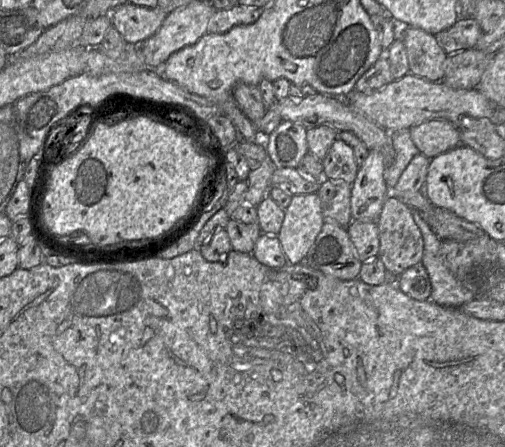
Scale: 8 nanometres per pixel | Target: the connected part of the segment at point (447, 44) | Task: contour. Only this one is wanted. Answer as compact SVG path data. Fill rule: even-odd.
M462 17L449 29L434 35L447 55L475 48L483 31L473 17Z

